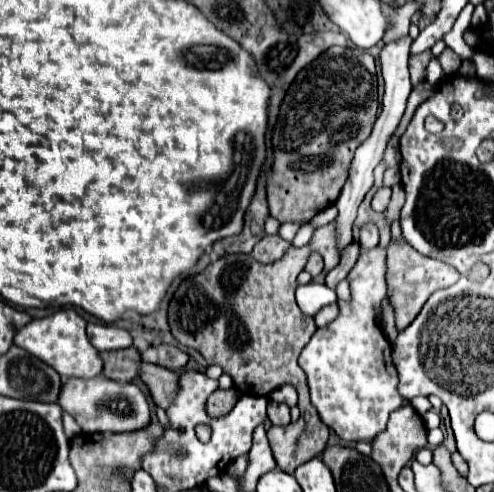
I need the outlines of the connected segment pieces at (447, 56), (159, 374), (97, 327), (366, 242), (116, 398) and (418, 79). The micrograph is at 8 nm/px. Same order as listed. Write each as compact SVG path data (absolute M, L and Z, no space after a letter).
M448 47L438 56L438 60L440 60L440 64L442 64L442 68L444 68L446 74L456 74L462 63L461 58Z
M142 364L140 378L148 386L156 406L166 410L174 402L178 394L178 380L180 380L178 372L170 372L154 364Z
M88 324L88 338L96 350L120 350L130 348L132 338L124 328L112 324Z
M368 222L360 230L360 244L364 248L374 248L378 244L378 226L374 222Z
M96 376L92 380L70 378L60 392L58 404L68 412L82 432L136 432L150 424L150 406L144 392L136 384L120 384L104 376Z
M424 50L422 54L410 56L409 72L413 87L422 84L422 82L426 80L426 66L428 66L430 60L432 60L432 52L430 52L430 50Z

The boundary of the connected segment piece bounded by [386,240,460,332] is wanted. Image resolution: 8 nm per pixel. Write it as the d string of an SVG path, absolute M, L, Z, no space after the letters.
M406 240L400 242L392 242L388 246L388 270L386 270L386 286L388 286L388 302L394 308L394 318L396 318L396 330L404 330L406 326L412 324L412 320L418 316L418 312L422 310L424 302L430 298L430 294L434 290L452 286L458 280L458 272L434 258L422 256L418 250L414 250L410 244L406 244Z

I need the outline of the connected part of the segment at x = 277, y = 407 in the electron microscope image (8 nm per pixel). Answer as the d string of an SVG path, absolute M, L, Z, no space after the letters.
M270 402L268 404L268 418L272 420L272 424L286 426L286 424L290 424L290 408L282 406L278 402Z

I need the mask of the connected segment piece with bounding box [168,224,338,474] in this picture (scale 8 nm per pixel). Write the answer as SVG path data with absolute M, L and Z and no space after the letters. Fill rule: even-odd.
M334 224L318 228L306 246L292 246L286 252L286 258L270 264L270 268L256 262L250 254L226 254L208 264L202 272L184 278L168 306L172 336L180 344L198 350L208 364L220 364L234 380L238 392L266 396L282 384L292 384L296 388L302 410L302 434L298 434L294 446L282 446L280 434L278 438L268 436L272 452L276 452L274 458L278 468L290 474L294 474L300 464L322 454L328 442L328 426L318 418L308 396L306 374L302 374L302 368L296 362L300 350L316 332L314 318L302 314L294 302L296 278L304 270L312 252L318 252L324 258L326 272L338 266ZM306 410L308 424L304 420ZM282 450L292 450L292 454L280 454Z

